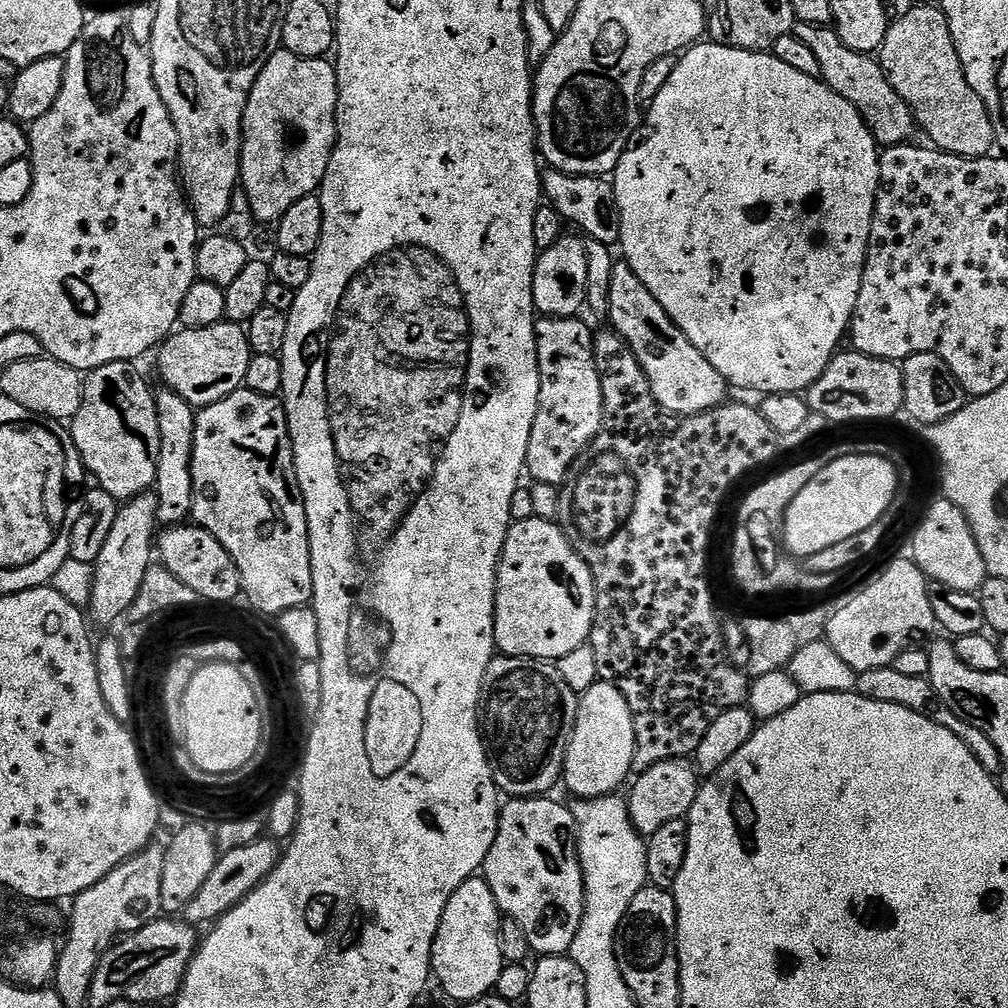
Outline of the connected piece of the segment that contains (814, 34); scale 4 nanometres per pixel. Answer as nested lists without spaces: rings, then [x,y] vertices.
[[[797,23],[794,34],[802,38],[802,42],[806,42],[806,46],[810,46],[810,51],[818,58],[818,66],[822,66],[819,79],[856,107],[858,114],[862,114],[866,126],[874,134],[877,145],[891,146],[913,139],[912,131],[915,133],[918,128],[916,118],[912,115],[908,103],[898,94],[898,90],[890,86],[879,59],[866,52],[850,50],[850,46],[842,42],[842,38],[832,26],[819,28]]]

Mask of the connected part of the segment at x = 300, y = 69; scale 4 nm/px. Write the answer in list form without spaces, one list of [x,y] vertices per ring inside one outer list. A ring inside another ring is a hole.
[[[279,51],[275,52],[266,62],[262,74],[254,82],[252,92],[248,95],[246,110],[244,111],[244,141],[240,151],[240,184],[242,190],[250,198],[250,206],[254,206],[254,214],[261,225],[275,225],[302,198],[313,195],[319,189],[326,174],[326,166],[332,157],[332,149],[336,147],[336,100],[338,98],[338,89],[336,89],[336,69],[327,59],[307,60],[293,52]]]

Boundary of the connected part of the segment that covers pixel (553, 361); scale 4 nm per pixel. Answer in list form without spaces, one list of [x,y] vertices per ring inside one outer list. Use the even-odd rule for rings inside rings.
[[[546,316],[536,321],[536,353],[538,354],[538,366],[540,367],[540,401],[538,402],[538,414],[534,418],[534,426],[530,430],[530,446],[528,447],[528,462],[526,465],[527,475],[538,484],[563,485],[568,480],[568,472],[573,464],[580,459],[588,450],[589,444],[599,434],[604,426],[604,399],[602,398],[602,382],[596,369],[596,355],[594,354],[593,329],[588,329],[583,324],[583,319],[575,316]]]

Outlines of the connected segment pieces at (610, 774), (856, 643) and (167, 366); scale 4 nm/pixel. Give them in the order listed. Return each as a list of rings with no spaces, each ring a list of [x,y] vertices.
[[[598,682],[594,686],[590,686],[590,690],[586,690],[579,697],[576,706],[576,725],[572,731],[572,737],[568,739],[568,753],[564,759],[563,787],[568,787],[573,792],[573,797],[582,800],[593,800],[599,796],[619,793],[625,787],[629,777],[633,775],[632,763],[635,748],[634,718],[626,698],[613,684]]]
[[[911,559],[894,561],[881,576],[874,577],[861,592],[857,591],[847,607],[841,608],[829,618],[826,631],[827,643],[837,652],[839,658],[857,673],[891,666],[894,658],[898,658],[898,654],[902,654],[907,648],[923,645],[925,643],[923,640],[932,631],[937,631],[934,606],[930,606],[929,587],[928,577]]]
[[[221,322],[205,328],[181,327],[158,349],[163,387],[186,398],[193,409],[202,409],[241,388],[253,354],[248,345],[248,333],[239,323]]]

